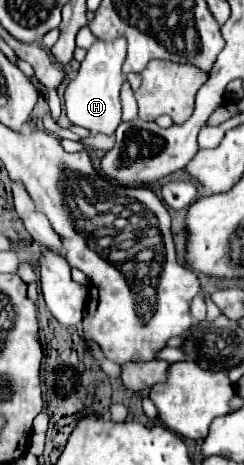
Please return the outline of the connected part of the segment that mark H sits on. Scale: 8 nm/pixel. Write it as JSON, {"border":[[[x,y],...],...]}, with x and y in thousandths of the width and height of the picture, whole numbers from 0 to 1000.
{"border":[[[398,80],[398,88],[357,105],[357,118],[332,131],[316,161],[291,170],[291,178],[266,191],[266,243],[299,269],[348,273],[373,286],[430,286],[430,290],[471,286],[480,269],[496,265],[488,196],[512,170],[496,153],[512,114],[520,114],[512,80],[480,80],[463,88]]]}

